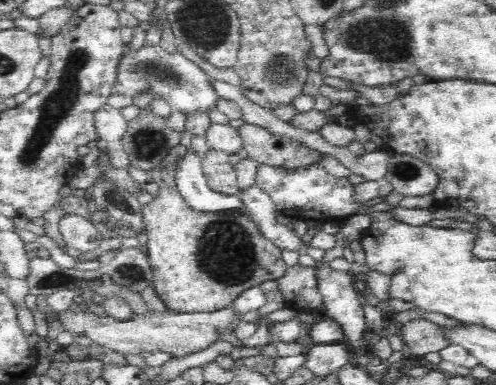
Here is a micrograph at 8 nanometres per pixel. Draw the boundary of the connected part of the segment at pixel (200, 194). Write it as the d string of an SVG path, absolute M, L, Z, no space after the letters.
M191 149L186 150L178 162L176 187L186 200L187 206L199 213L229 212L237 213L252 221L247 205L243 204L239 194L229 196L209 188L203 172L201 157Z

